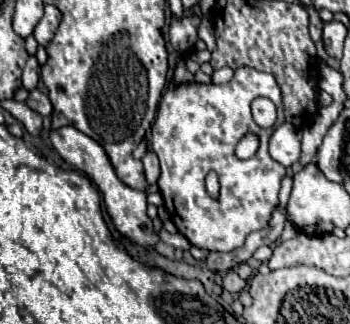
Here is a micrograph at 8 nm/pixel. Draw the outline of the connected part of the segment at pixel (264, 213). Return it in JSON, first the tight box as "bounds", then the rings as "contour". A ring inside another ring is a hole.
{"bounds":[151,67,285,251],"contour":[[[241,67],[235,71],[235,77],[225,85],[201,85],[201,83],[183,83],[175,85],[173,89],[165,89],[155,123],[151,127],[151,149],[157,153],[161,163],[161,175],[157,179],[159,191],[165,199],[165,209],[171,217],[171,221],[177,225],[179,233],[183,233],[191,245],[205,249],[205,251],[233,251],[237,247],[243,247],[247,235],[251,231],[259,231],[267,227],[273,209],[279,205],[277,193],[279,193],[279,181],[285,175],[285,167],[281,163],[275,163],[267,151],[267,141],[275,127],[263,129],[259,127],[251,117],[251,101],[255,97],[269,97],[277,107],[277,117],[283,117],[283,105],[281,105],[281,91],[275,79],[267,73],[255,71],[251,67]],[[243,133],[259,133],[261,145],[255,153],[255,157],[247,161],[239,161],[235,157],[235,145],[243,137]],[[207,171],[217,171],[219,183],[221,183],[221,197],[219,201],[211,199],[205,191],[205,175]]]}

